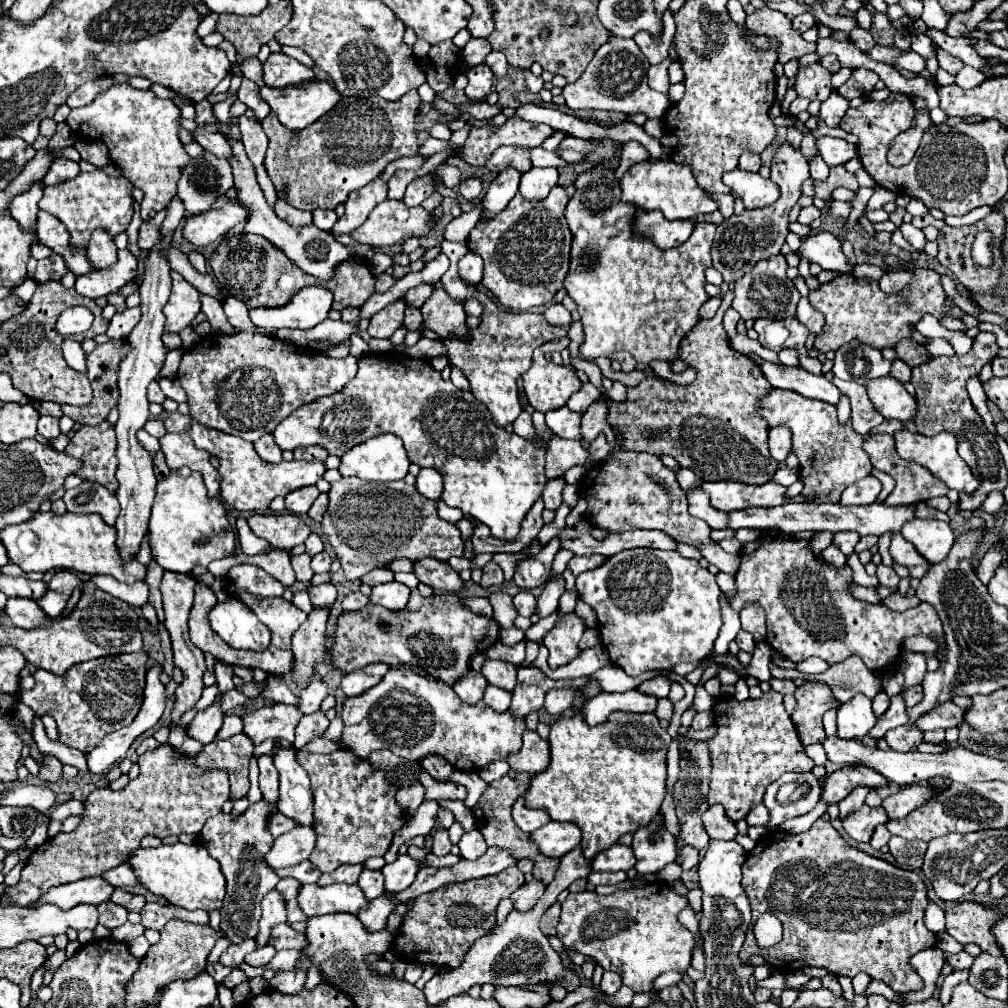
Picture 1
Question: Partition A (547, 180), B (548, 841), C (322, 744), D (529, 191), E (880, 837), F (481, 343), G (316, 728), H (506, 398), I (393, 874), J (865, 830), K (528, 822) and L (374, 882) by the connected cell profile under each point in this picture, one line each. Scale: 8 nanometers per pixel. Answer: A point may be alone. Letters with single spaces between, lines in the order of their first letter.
A D
B
C
E
F H
G
I
J
K
L

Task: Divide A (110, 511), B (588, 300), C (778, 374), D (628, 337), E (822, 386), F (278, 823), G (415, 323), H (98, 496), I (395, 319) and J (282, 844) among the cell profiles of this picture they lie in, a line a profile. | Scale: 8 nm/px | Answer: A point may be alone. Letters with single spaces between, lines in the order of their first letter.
A H
B D
C E
F
G
I
J

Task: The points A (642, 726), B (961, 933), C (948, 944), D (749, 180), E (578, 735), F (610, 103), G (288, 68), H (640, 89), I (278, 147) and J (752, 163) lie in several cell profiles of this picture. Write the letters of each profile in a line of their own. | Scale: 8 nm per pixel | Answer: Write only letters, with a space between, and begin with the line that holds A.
A E
B
C
D
F H
G
I
J

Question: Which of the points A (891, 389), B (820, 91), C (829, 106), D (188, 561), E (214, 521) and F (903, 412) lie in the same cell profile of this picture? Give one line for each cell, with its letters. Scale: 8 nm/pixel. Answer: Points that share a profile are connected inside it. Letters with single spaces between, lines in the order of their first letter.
A F
B
C
D E

